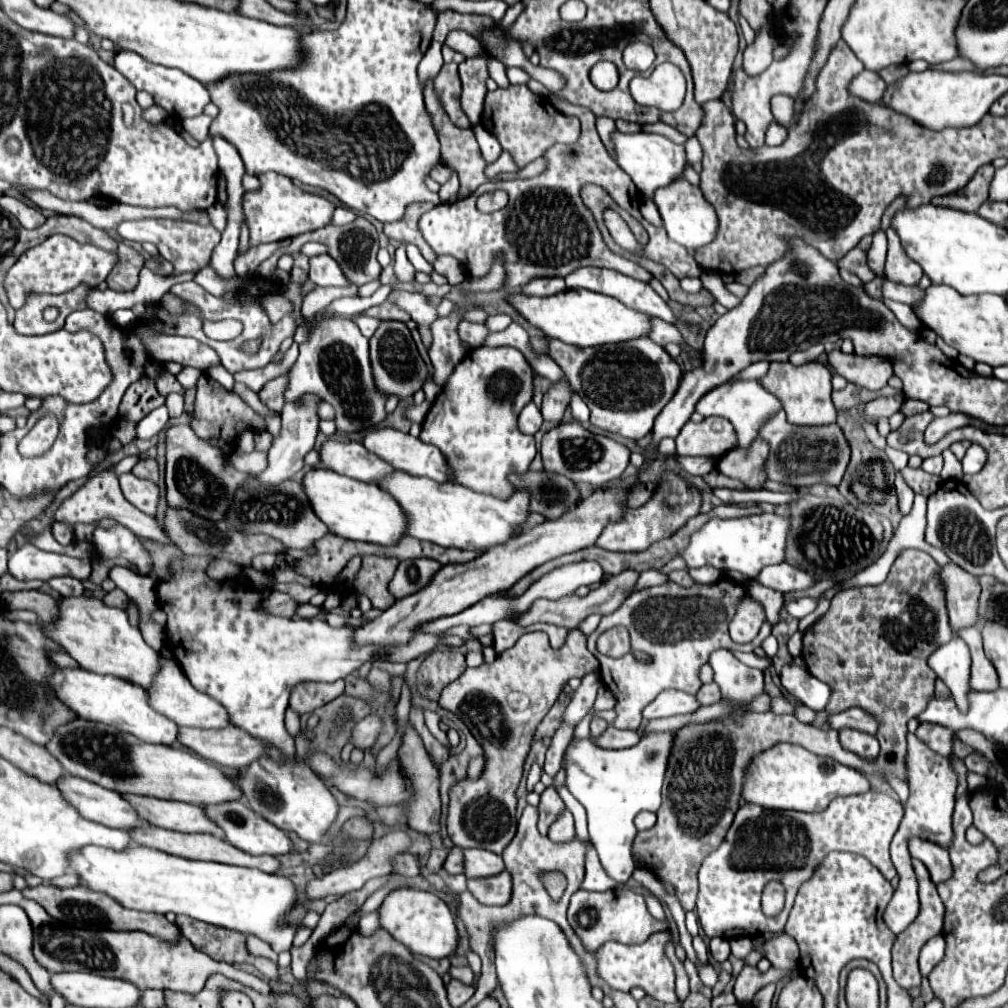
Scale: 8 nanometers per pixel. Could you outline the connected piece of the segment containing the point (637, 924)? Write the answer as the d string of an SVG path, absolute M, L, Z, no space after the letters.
M616 888L608 892L588 892L588 890L578 890L570 898L570 908L568 908L568 922L574 928L578 936L582 936L582 942L590 950L598 950L602 944L614 940L620 944L642 944L652 936L654 932L668 930L668 922L656 920L644 904L642 894L632 892L630 888Z

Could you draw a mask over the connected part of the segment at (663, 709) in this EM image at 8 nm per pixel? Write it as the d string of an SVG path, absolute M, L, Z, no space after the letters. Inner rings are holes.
M662 692L654 702L650 702L642 716L644 720L654 720L654 718L664 718L664 716L674 716L674 714L688 714L698 708L698 700L694 700L692 694L686 692Z

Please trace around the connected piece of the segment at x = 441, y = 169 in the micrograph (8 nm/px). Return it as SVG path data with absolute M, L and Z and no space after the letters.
M439 163L435 168L430 172L431 178L438 182L440 185L446 183L451 176L452 171L450 168L445 166L443 163Z

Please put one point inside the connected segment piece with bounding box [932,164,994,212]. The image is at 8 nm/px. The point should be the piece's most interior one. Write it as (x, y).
(968, 199)

